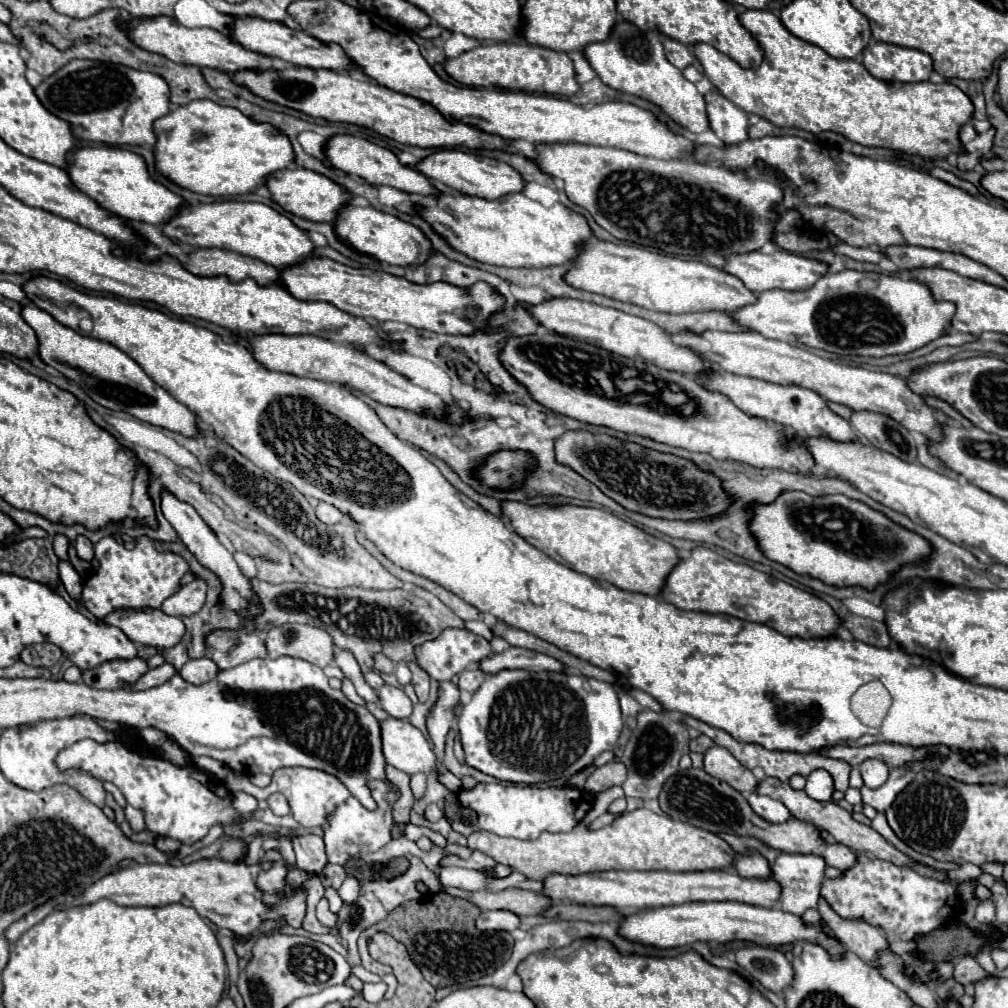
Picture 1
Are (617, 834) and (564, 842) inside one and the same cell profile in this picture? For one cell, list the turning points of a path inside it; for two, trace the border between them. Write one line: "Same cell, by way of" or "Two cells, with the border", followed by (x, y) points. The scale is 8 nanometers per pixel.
Same cell, by way of (614, 838)

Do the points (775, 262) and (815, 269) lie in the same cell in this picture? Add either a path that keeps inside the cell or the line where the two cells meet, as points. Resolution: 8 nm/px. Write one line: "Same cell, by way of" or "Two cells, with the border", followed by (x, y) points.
Same cell, by way of (815, 266)

